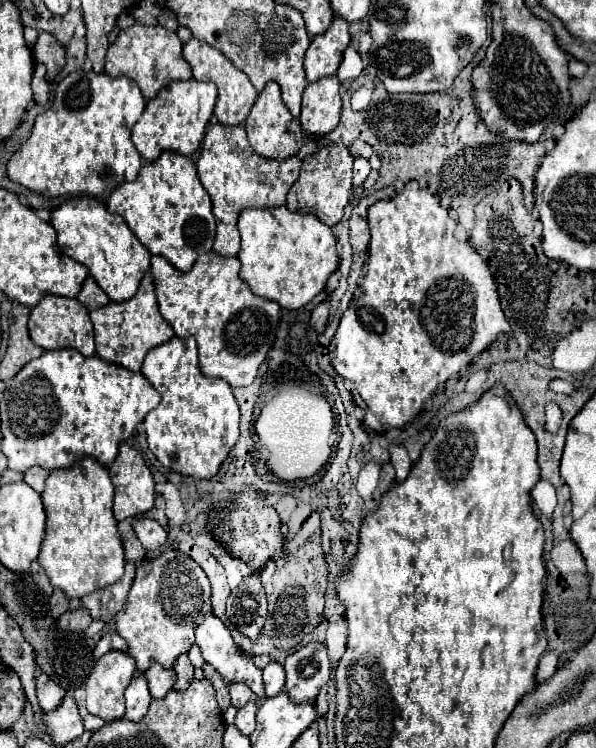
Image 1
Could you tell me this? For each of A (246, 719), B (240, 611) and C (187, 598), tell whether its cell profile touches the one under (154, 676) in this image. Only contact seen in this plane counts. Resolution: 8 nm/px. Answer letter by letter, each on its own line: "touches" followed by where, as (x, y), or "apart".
A: apart
B: apart
C: touches (157, 663)

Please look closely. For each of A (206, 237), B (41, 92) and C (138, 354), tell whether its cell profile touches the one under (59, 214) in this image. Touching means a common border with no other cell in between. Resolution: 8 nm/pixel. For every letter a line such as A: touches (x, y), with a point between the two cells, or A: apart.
A: touches (128, 226)
B: apart
C: touches (134, 293)

